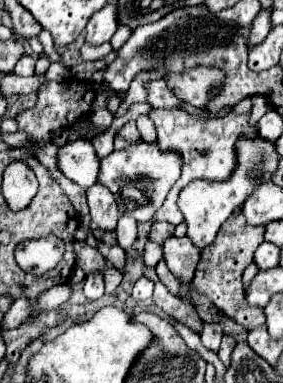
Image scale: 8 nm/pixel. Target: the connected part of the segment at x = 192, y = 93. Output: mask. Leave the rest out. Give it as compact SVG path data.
M197 67L187 69L185 73L181 73L181 77L167 77L165 81L169 89L173 89L177 97L181 97L181 101L197 109L205 109L205 101L209 101L209 89L213 89L213 85L221 85L223 79L225 77L221 77L221 69Z

